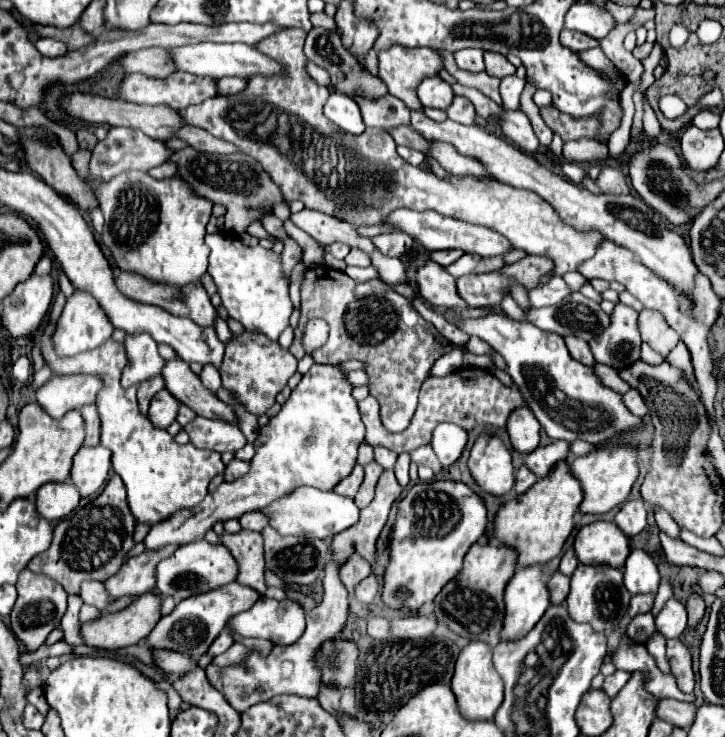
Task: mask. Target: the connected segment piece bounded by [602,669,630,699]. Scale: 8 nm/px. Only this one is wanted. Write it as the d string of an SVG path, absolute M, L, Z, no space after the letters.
M616 671L614 675L610 675L610 677L606 677L604 679L604 685L602 685L602 691L612 699L626 683L628 683L628 679L630 679L630 673L626 673L626 671Z

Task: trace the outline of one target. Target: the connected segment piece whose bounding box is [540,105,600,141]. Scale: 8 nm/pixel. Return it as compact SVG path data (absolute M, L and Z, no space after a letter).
M540 107L540 115L544 123L562 137L562 141L574 141L574 139L596 139L596 131L600 127L600 119L572 119L570 115L564 115L562 111L556 111L556 107Z

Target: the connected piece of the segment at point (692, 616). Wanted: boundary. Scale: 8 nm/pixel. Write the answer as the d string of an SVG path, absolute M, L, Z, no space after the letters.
M692 593L688 599L686 599L686 611L688 611L688 627L694 629L702 617L704 617L704 611L706 611L706 603L700 595Z

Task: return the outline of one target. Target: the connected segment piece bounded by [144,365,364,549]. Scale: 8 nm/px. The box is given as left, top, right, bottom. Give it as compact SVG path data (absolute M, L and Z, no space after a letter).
M312 365L296 389L292 389L292 395L282 405L280 413L272 417L266 427L260 427L254 441L256 455L250 461L248 475L232 483L222 483L214 495L206 495L196 511L180 511L176 519L156 523L144 539L146 549L204 539L206 531L212 529L216 521L238 519L248 511L268 507L268 503L274 503L280 495L288 495L302 485L322 491L334 489L334 485L350 475L356 465L358 445L364 441L364 423L352 389L352 383L338 365Z

